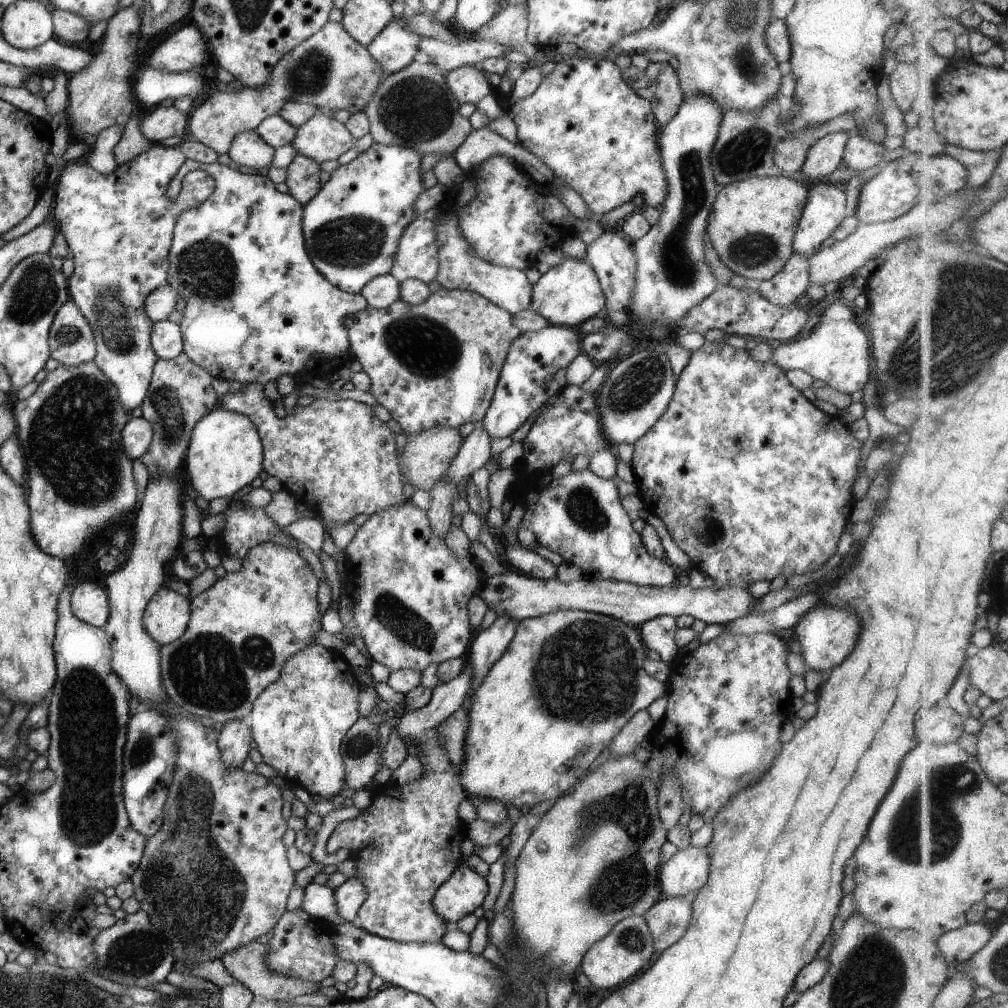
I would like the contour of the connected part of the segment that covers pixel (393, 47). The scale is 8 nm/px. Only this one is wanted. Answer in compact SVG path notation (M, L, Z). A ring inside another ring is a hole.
M391 19L366 47L384 74L390 75L414 60L420 38L406 27L405 21Z

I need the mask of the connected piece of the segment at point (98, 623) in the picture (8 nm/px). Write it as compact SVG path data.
M93 579L71 585L70 609L76 619L94 627L103 627L108 619L107 593Z

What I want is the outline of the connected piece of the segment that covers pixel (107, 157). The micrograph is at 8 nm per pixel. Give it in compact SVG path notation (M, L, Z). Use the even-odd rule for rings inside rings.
M114 124L100 130L92 148L79 161L83 161L98 173L110 173L118 164L113 158L113 147L121 138L124 124Z

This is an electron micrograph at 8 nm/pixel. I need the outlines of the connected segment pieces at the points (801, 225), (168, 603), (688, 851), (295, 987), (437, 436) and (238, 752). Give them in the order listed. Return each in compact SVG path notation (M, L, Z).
M814 183L808 189L801 216L792 238L792 250L809 258L846 216L846 194L837 184Z
M163 585L143 609L144 631L160 646L169 644L185 632L189 613L189 598Z
M687 846L678 849L659 868L661 896L683 896L699 890L709 876L709 864L710 856L705 847Z
M254 941L242 944L233 950L227 951L220 956L221 964L225 970L236 978L242 985L245 985L253 995L262 996L267 1000L277 1000L287 997L299 996L301 994L315 993L319 989L319 983L311 983L294 977L277 975L276 972L269 971L263 960L266 953L266 944L260 944Z
M436 427L421 431L407 440L403 450L399 453L403 457L403 470L400 471L403 481L407 480L416 489L429 491L430 488L440 479L440 476L448 469L451 459L457 454L462 445L463 438L459 435L458 428Z
M247 718L235 719L222 726L217 734L216 745L221 762L227 769L241 767L249 751L250 728Z

